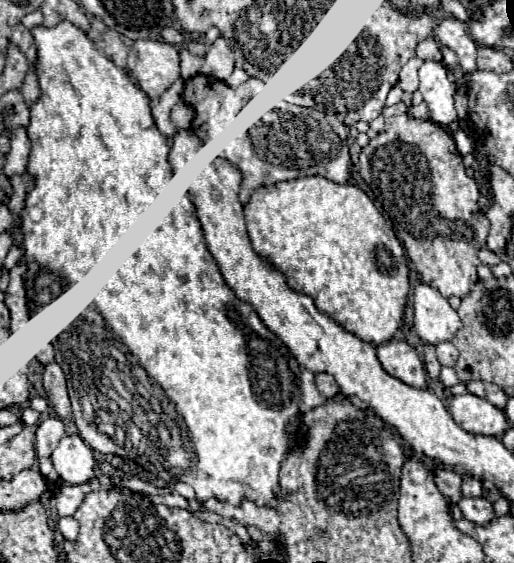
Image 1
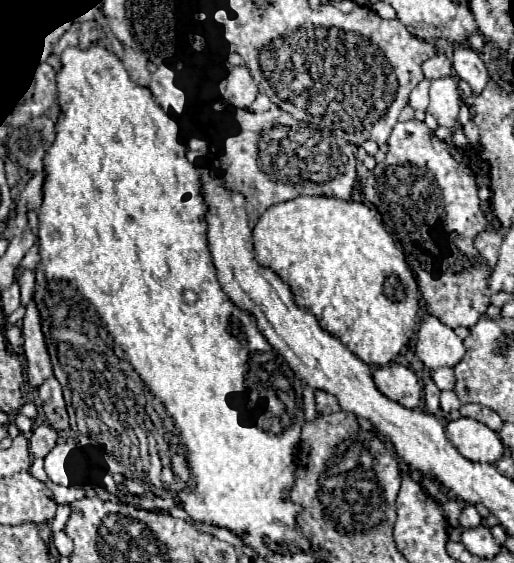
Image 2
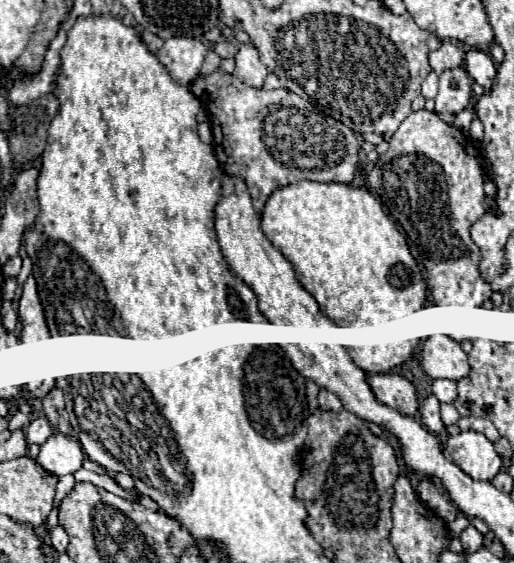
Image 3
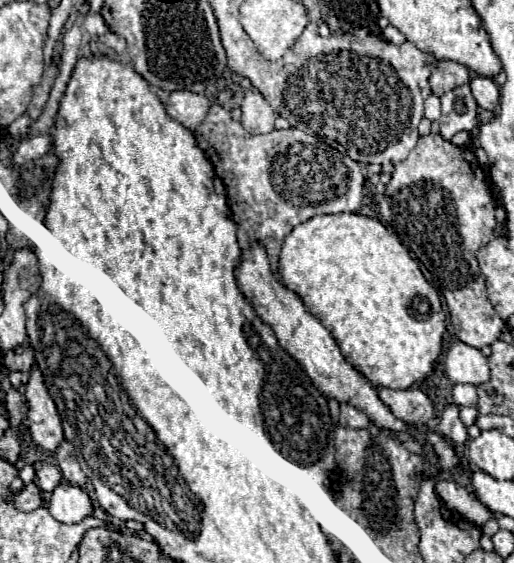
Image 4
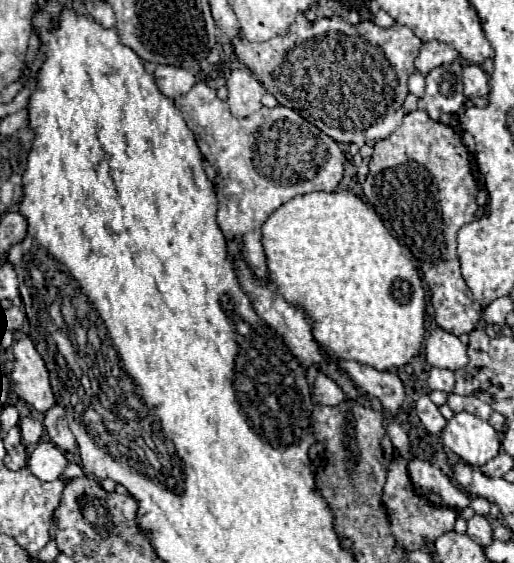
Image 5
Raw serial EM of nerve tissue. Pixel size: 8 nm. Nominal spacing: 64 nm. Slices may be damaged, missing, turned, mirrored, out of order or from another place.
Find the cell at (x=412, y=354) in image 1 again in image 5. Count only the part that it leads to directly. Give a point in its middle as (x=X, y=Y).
(x=388, y=388)

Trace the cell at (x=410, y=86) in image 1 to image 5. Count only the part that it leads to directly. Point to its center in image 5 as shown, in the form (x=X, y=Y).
(x=417, y=85)

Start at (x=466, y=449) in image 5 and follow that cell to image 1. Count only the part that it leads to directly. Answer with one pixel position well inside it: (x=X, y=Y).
(x=475, y=415)

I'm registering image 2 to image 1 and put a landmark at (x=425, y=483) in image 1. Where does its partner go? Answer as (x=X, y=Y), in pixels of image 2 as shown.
(x=422, y=508)

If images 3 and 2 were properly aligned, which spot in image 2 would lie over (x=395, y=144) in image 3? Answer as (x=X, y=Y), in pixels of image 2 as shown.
(x=388, y=152)

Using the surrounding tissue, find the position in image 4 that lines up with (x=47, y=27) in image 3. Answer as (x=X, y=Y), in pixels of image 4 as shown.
(x=51, y=77)

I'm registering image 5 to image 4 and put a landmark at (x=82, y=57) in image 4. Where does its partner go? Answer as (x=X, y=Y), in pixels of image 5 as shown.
(x=69, y=29)

